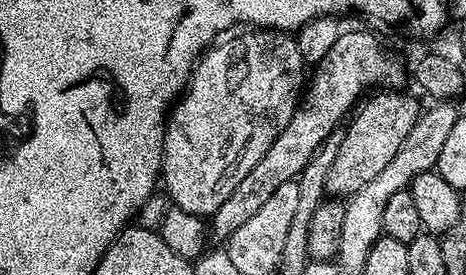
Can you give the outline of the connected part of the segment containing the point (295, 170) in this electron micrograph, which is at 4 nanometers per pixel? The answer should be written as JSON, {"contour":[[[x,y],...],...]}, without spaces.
{"contour":[[[349,29],[341,33],[339,40],[335,40],[335,44],[327,51],[327,56],[323,56],[323,60],[312,67],[311,77],[287,128],[279,132],[275,144],[263,152],[263,160],[259,160],[259,164],[247,172],[247,177],[235,187],[235,192],[231,192],[231,196],[227,196],[227,200],[223,200],[222,206],[211,216],[212,237],[214,234],[221,240],[228,240],[241,225],[251,220],[251,216],[255,216],[255,212],[259,212],[259,208],[263,208],[263,203],[275,193],[279,184],[292,182],[301,175],[327,136],[339,129],[370,91],[374,88],[404,87],[401,85],[405,78],[407,82],[407,66],[395,55],[388,54],[375,35],[365,30]]]}

